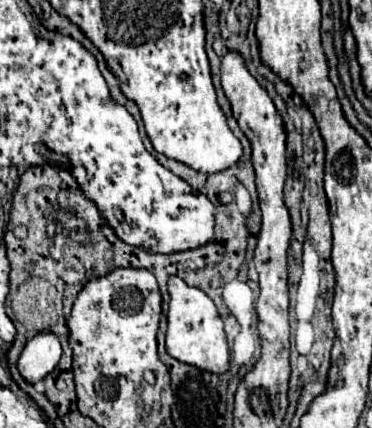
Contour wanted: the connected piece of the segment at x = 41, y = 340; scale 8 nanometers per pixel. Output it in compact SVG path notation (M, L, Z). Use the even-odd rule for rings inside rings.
M37 333L33 339L27 341L25 349L21 351L17 369L27 383L35 385L57 367L59 359L61 359L59 339L53 333Z

